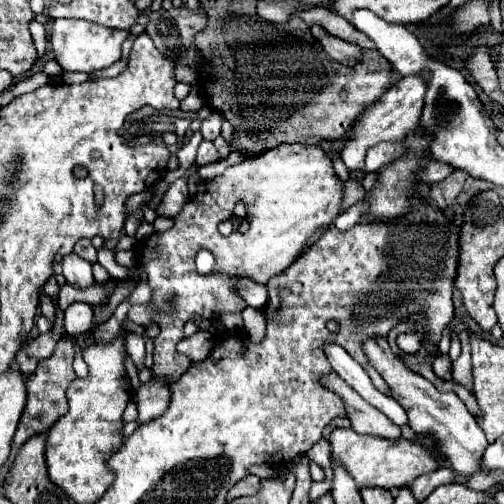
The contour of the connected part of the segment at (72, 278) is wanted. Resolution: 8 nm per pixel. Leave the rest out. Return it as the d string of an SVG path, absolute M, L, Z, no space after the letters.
M68 254L62 258L62 274L72 288L88 288L94 284L92 264L82 260L78 254Z

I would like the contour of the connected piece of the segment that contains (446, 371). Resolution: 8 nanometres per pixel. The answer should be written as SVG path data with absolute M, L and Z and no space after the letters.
M438 356L436 360L434 360L434 364L432 364L432 368L434 368L434 374L438 376L438 378L444 378L444 380L450 380L450 358L448 356Z

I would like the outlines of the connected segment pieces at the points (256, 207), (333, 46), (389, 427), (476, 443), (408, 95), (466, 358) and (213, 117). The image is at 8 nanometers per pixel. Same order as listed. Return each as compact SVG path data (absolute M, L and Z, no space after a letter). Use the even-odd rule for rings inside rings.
M280 144L266 154L252 158L252 160L242 160L230 168L226 168L220 176L214 180L202 182L198 186L198 192L194 198L190 198L180 214L174 218L174 226L166 232L152 232L148 238L138 240L134 244L134 254L136 262L144 268L148 276L148 284L152 288L152 300L150 306L154 308L154 318L152 322L158 324L160 334L154 338L154 364L152 364L152 378L156 378L162 384L172 384L176 382L192 364L194 360L178 354L176 344L184 340L184 324L192 320L194 316L200 316L204 320L218 318L220 314L240 314L248 304L244 298L238 294L234 278L250 278L254 282L268 282L272 276L282 274L300 254L304 248L306 240L322 226L328 226L336 220L340 214L340 204L342 204L342 182L336 176L332 168L330 156L320 148L320 146L302 146L302 144ZM242 202L246 206L246 220L248 220L248 230L246 232L232 232L230 238L224 238L218 234L218 224L222 220L228 220L234 212L234 206ZM198 250L208 250L216 258L216 266L210 274L200 274L196 270L196 254ZM172 304L174 314L166 314L162 306Z
M312 26L310 32L312 32L312 36L314 36L316 40L320 40L320 44L324 46L324 50L326 50L336 62L352 68L352 66L356 66L356 64L362 60L362 48L360 48L360 46L330 36L322 26Z
M336 372L324 374L322 376L322 386L326 390L336 392L346 408L346 416L352 422L352 428L358 434L374 434L374 436L382 436L382 438L400 438L400 428L390 422L390 418L386 418L378 408L370 406L362 396L358 396Z
M368 338L362 342L362 350L368 358L368 362L378 370L378 374L384 378L384 382L390 388L390 398L394 398L408 414L408 426L416 434L432 434L438 440L440 450L446 454L450 460L452 468L462 476L470 478L472 474L478 472L478 462L488 446L488 440L478 426L476 418L466 410L464 402L454 394L454 392L438 392L432 382L426 378L410 372L390 350L388 338Z
M406 76L400 78L386 94L382 94L376 102L366 106L358 120L352 124L352 130L348 134L346 146L340 152L340 158L348 172L358 172L364 168L364 158L366 152L378 144L378 142L402 142L410 130L414 130L420 124L422 116L422 106L424 106L424 94L426 94L426 84L418 76Z
M464 332L464 342L462 342L462 354L460 358L454 362L454 370L452 370L452 378L458 380L467 390L473 389L472 365L471 365L471 351L468 338L470 334Z
M212 112L208 118L202 120L202 126L200 126L200 132L202 132L202 138L204 140L216 140L220 136L220 126L222 126L222 120L224 116L220 112Z

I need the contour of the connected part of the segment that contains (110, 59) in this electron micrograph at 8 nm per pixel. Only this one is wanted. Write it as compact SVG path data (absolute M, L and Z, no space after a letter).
M58 18L52 22L52 50L56 62L64 68L64 72L86 72L92 74L96 70L108 68L122 58L122 42L130 36L130 30L106 28L88 20L66 20Z

